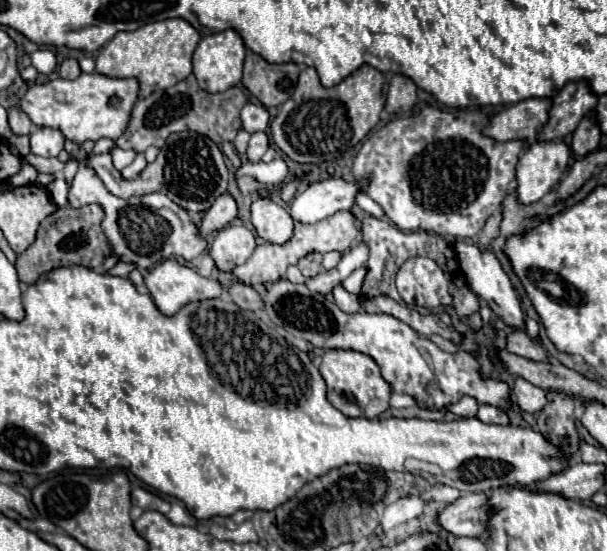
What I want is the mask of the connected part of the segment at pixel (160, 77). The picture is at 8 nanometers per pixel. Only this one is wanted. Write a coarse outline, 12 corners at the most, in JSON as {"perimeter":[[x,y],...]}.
{"perimeter":[[183,18],[117,32],[95,72],[139,98],[191,74],[201,34]]}

